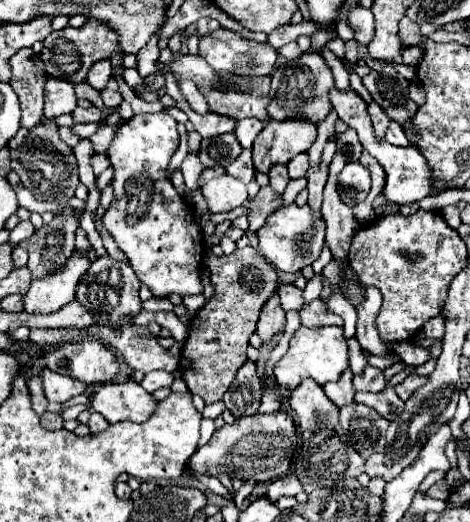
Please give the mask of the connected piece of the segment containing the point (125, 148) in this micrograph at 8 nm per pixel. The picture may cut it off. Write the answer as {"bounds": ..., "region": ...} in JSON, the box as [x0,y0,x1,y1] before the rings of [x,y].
{"bounds":[102,114,202,298],"region":[[[144,114],[134,116],[130,124],[124,124],[120,132],[114,136],[112,146],[108,150],[108,158],[114,166],[114,200],[110,208],[106,210],[102,222],[106,230],[114,236],[120,250],[130,260],[132,270],[136,272],[138,280],[150,288],[152,296],[156,298],[168,298],[170,294],[180,296],[192,296],[202,294],[202,282],[200,282],[200,266],[202,266],[202,234],[198,226],[194,224],[192,212],[188,212],[186,200],[176,192],[172,186],[166,170],[170,164],[172,154],[178,148],[178,130],[176,120],[170,114]]]}

